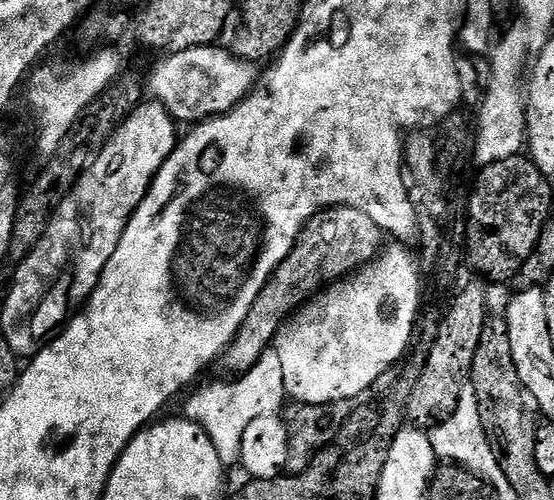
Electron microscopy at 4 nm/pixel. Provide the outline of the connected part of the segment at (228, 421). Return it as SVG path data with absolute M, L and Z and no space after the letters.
M276 348L265 349L257 362L238 377L241 377L238 381L217 381L214 385L203 386L198 393L190 395L185 405L184 416L201 427L226 467L240 458L241 440L246 427L257 417L273 415L287 401L283 367L279 364Z

